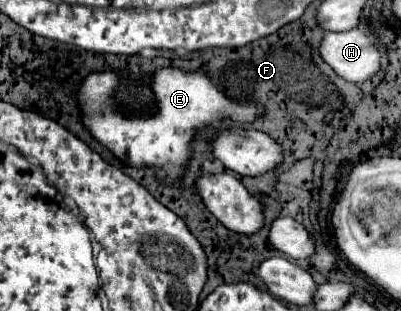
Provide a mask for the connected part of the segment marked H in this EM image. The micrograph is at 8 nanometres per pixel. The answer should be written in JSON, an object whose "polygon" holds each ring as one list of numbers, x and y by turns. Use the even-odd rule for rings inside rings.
{"polygon":[[362,30,326,32,320,54,334,68,334,72,348,82,362,84,380,72,378,42]]}

